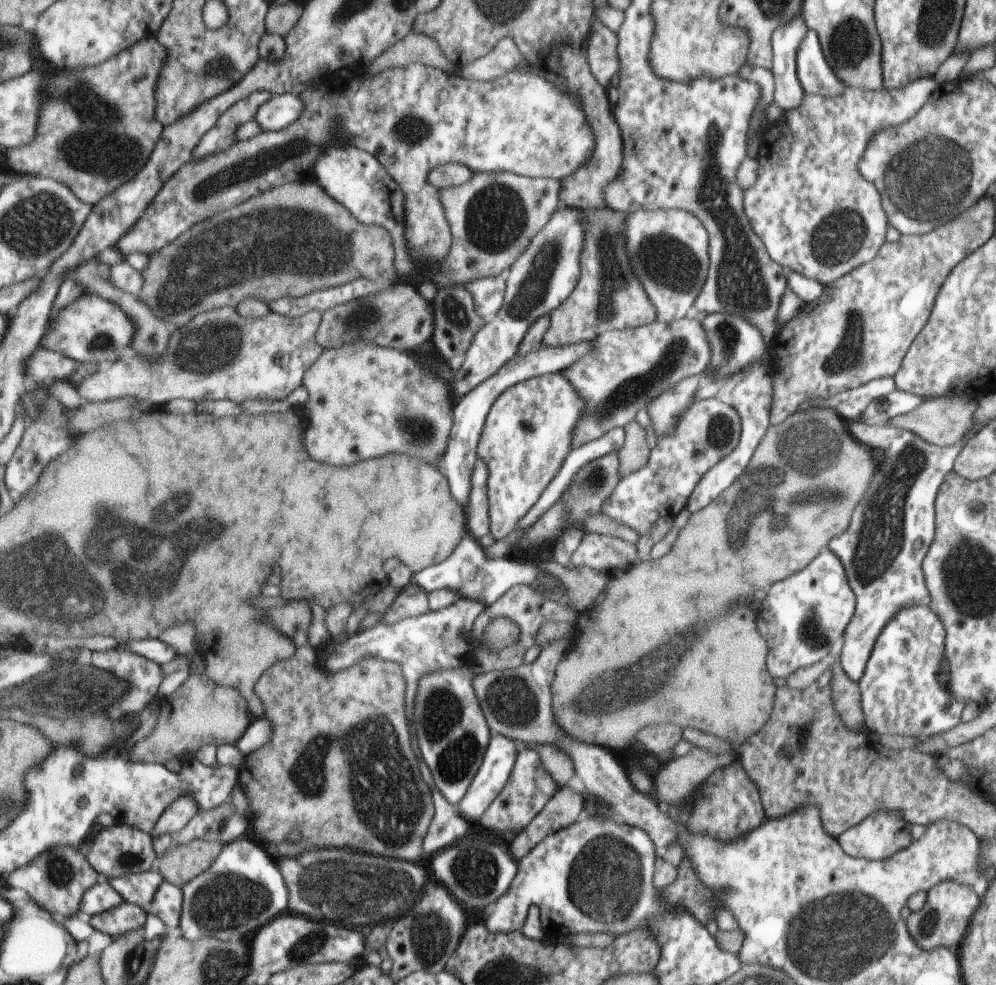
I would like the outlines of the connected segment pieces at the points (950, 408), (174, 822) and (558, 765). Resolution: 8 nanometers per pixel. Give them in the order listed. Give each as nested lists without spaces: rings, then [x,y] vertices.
[[[966,394],[931,398],[922,402],[918,408],[892,418],[887,424],[913,432],[928,444],[934,444],[938,448],[950,448],[961,444],[970,428],[973,428],[977,404],[978,398],[972,398]]]
[[[182,796],[182,800],[178,800],[165,812],[156,830],[152,832],[152,836],[154,838],[162,834],[175,836],[182,832],[200,811],[200,804],[194,796],[191,799],[188,796]]]
[[[530,742],[527,745],[530,749],[538,752],[544,770],[546,770],[558,784],[564,786],[570,782],[570,778],[575,774],[574,764],[572,764],[572,760],[570,760],[570,756],[568,756],[566,752],[562,752],[562,750],[556,748],[556,746],[540,744],[539,742]]]

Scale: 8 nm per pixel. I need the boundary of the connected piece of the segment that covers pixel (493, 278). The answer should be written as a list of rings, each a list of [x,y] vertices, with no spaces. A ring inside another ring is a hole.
[[[491,274],[488,278],[464,284],[472,294],[476,312],[482,318],[489,320],[502,308],[507,282],[505,275]]]

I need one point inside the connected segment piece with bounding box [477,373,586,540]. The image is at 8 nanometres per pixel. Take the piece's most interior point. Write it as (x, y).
(527, 432)

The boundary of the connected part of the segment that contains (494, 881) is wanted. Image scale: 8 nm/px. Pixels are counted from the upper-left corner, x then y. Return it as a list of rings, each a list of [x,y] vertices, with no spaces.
[[[466,836],[466,840],[459,840],[458,844],[446,848],[441,852],[442,856],[436,856],[432,860],[434,876],[452,892],[452,898],[461,904],[466,910],[477,908],[483,910],[497,902],[511,887],[512,878],[516,874],[516,862],[514,862],[512,850],[508,850],[506,842],[492,842],[484,836]]]

